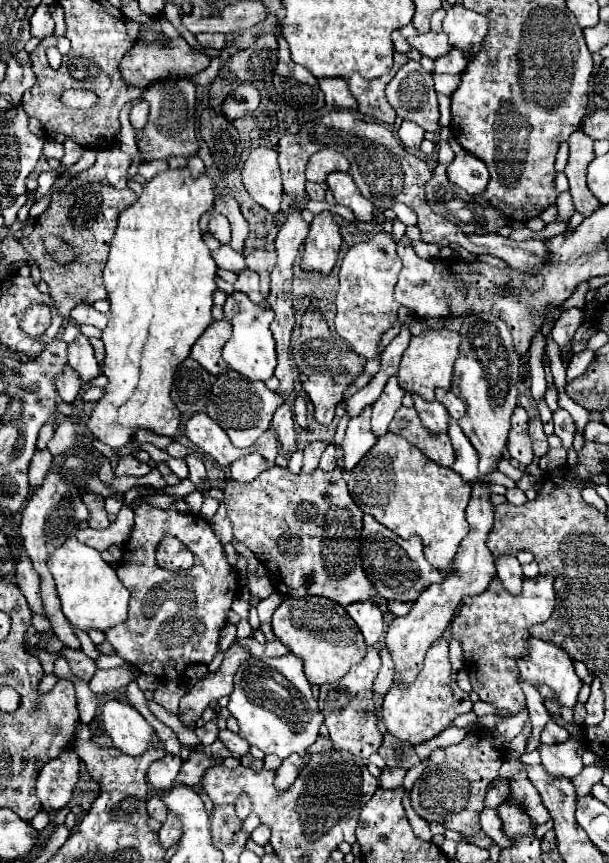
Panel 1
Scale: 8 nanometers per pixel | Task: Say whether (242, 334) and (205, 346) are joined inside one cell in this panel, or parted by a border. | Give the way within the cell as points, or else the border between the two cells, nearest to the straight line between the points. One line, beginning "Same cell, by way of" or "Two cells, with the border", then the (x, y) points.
Two cells, with the border (224, 319), (228, 320), (228, 323), (232, 326), (231, 338), (227, 340), (222, 351), (222, 357), (227, 362), (228, 367)

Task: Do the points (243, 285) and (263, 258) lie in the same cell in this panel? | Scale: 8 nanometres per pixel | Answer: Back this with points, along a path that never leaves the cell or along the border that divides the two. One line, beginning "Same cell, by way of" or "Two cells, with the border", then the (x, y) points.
Two cells, with the border (247, 269), (254, 270), (260, 276), (261, 292), (267, 296)

